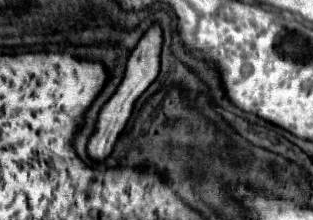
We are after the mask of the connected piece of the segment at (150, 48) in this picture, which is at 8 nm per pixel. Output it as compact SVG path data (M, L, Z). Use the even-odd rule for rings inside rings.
M152 27L142 37L142 41L136 45L136 49L130 53L122 83L118 85L114 95L106 101L106 105L100 109L100 115L98 115L98 121L96 121L96 129L94 129L94 133L92 133L90 141L88 141L88 157L90 159L104 161L112 153L118 135L124 131L124 127L126 127L126 123L128 123L128 119L132 115L134 103L150 87L150 83L156 79L156 75L160 71L160 45L162 45L162 33L160 33L158 27Z

